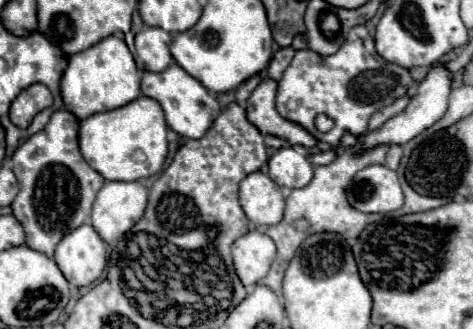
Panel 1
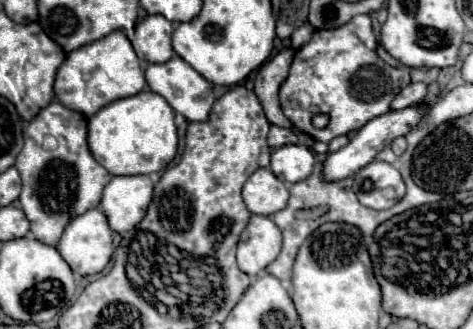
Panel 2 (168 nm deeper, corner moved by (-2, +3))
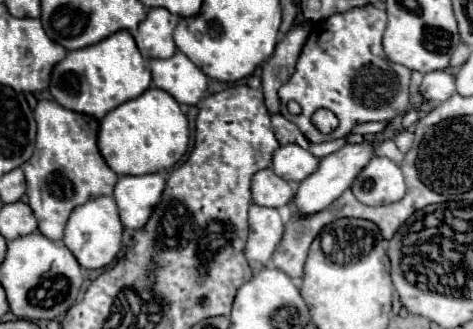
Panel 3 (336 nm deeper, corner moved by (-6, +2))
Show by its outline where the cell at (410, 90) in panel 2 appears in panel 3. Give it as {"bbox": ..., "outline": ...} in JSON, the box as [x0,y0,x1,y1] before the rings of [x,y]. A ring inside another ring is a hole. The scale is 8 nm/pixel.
{"bbox":[420,71,456,103],"outline":[[[432,71],[432,73],[426,73],[424,75],[424,81],[420,85],[420,95],[426,101],[432,101],[432,103],[446,101],[454,91],[456,91],[454,77],[448,71]]]}

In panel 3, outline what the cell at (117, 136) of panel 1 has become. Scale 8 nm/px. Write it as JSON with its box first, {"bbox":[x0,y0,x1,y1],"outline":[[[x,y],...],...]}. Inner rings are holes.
{"bbox":[98,87,188,175],"outline":[[[158,87],[146,89],[140,97],[118,105],[110,113],[106,113],[106,117],[100,121],[98,149],[104,157],[104,161],[108,163],[108,167],[116,175],[148,175],[148,173],[158,173],[158,171],[170,169],[172,165],[176,165],[182,159],[182,155],[186,153],[186,147],[188,147],[186,115],[180,111],[180,105],[174,101],[174,97],[170,97],[166,91],[162,91]]]}

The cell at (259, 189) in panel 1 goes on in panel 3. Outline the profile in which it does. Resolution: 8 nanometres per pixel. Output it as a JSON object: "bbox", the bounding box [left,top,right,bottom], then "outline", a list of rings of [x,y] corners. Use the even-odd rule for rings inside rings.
{"bbox":[252,169,294,207],"outline":[[[262,169],[252,177],[252,201],[262,207],[284,207],[294,197],[288,181],[278,177],[272,169]]]}

